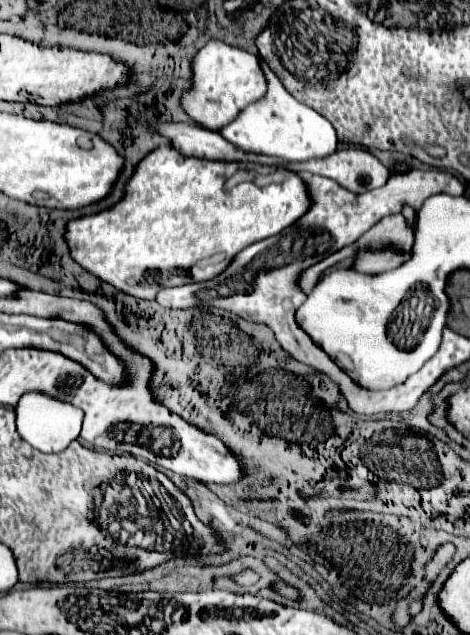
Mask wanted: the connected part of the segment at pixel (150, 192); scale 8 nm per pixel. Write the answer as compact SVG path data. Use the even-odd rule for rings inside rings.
M171 145L153 149L137 163L121 201L101 213L67 223L65 241L73 261L141 301L153 299L165 287L215 279L239 251L281 233L311 205L307 187L287 169L261 169L281 173L283 181L269 185L245 181L225 191L223 183L233 177L233 169L237 165L227 161L183 157Z

